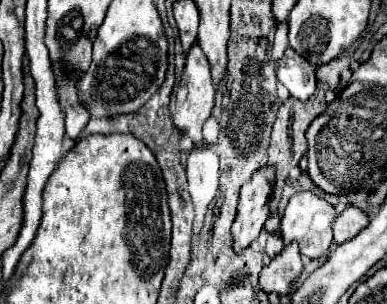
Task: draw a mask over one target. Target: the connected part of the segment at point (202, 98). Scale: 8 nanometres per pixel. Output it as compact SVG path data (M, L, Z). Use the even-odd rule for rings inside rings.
M193 44L191 50L187 52L187 60L185 60L185 68L183 68L183 74L181 74L181 82L173 90L173 96L171 96L171 116L173 116L173 124L179 126L181 132L189 134L189 138L195 144L201 144L203 142L201 126L211 116L213 104L215 104L215 86L213 86L213 80L211 80L209 60L201 52L201 48L197 44Z

